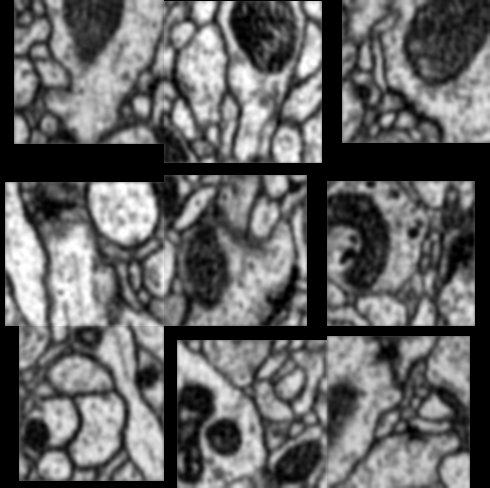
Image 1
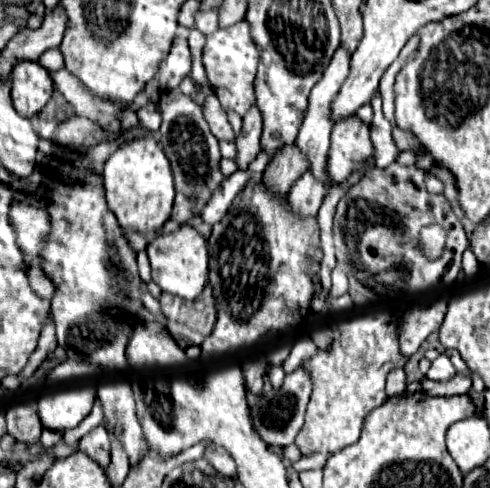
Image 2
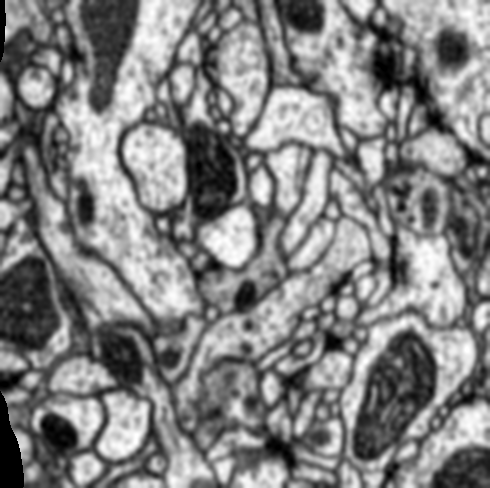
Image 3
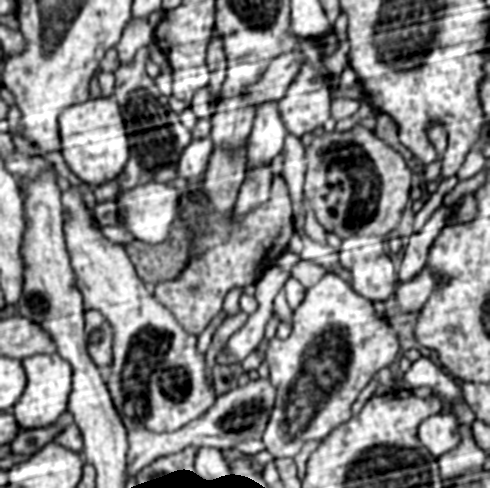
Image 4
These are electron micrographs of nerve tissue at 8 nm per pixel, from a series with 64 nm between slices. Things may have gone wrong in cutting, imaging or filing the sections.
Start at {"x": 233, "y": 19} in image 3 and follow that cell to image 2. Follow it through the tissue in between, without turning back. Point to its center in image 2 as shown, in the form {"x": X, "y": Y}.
{"x": 207, "y": 21}

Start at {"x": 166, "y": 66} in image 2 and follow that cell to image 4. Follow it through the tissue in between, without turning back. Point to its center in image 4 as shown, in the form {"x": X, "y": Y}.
{"x": 137, "y": 34}

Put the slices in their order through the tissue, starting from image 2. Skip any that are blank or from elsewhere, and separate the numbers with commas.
2, 1, 4, 3

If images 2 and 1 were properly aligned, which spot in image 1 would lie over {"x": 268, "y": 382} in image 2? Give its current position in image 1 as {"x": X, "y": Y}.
{"x": 290, "y": 432}

